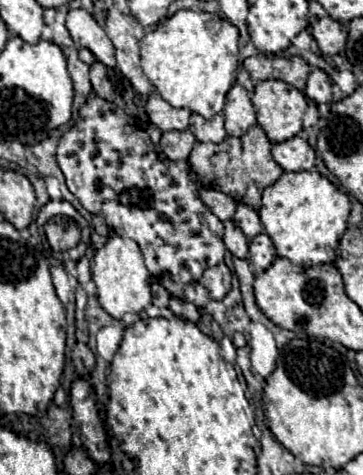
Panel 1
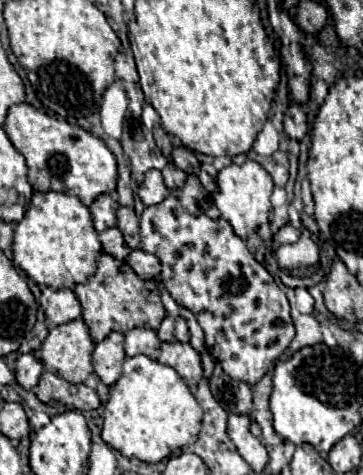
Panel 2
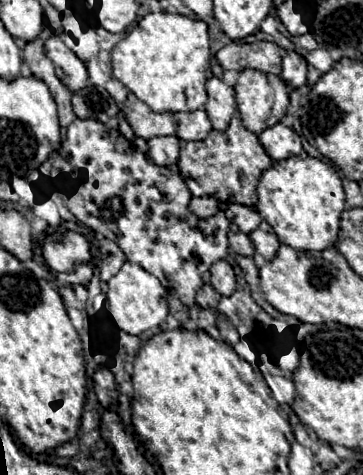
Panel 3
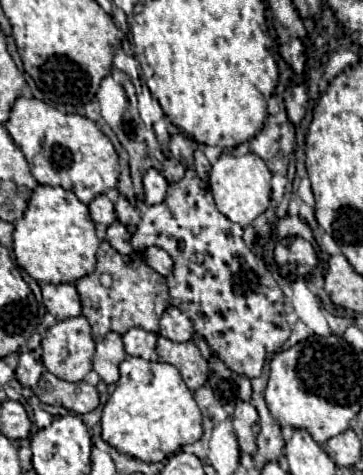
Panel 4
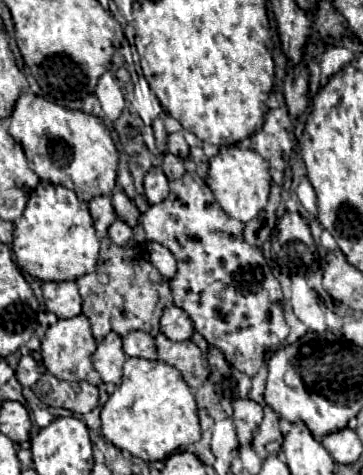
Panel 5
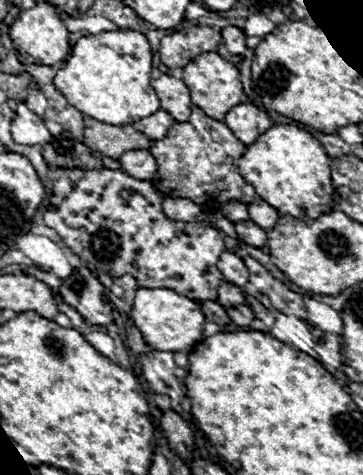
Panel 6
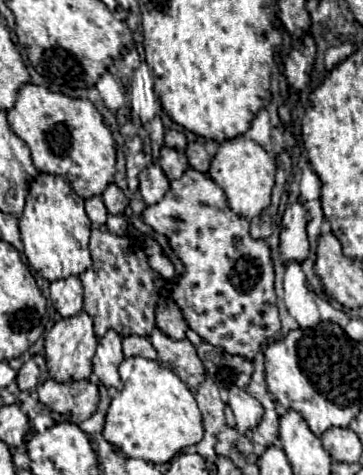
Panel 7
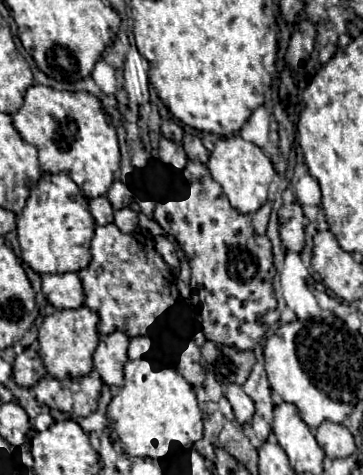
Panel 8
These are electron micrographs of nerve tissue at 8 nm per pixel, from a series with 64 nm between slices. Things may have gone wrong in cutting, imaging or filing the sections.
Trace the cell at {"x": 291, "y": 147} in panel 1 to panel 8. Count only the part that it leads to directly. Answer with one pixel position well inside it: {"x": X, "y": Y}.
{"x": 64, "y": 290}

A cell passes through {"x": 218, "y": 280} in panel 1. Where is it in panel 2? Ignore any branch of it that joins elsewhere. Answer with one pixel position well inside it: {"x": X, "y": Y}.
{"x": 153, "y": 192}

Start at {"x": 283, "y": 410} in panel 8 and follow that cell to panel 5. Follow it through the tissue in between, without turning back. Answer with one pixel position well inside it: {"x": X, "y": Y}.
{"x": 312, "y": 468}

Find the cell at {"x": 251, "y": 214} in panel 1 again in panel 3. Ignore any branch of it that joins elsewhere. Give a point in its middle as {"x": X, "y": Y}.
{"x": 246, "y": 219}

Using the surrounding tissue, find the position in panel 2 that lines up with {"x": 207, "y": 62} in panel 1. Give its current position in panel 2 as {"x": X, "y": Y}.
{"x": 135, "y": 409}

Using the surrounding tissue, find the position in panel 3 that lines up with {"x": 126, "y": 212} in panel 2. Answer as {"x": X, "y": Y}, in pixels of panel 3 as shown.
{"x": 242, "y": 247}

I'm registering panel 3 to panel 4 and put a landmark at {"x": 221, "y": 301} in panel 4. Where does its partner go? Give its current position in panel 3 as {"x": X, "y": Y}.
{"x": 126, "y": 187}

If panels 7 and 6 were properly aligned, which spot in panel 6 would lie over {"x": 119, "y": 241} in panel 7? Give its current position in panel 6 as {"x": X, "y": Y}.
{"x": 224, "y": 202}

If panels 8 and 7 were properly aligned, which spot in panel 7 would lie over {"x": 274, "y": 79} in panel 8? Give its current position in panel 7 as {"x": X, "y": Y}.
{"x": 274, "y": 78}

